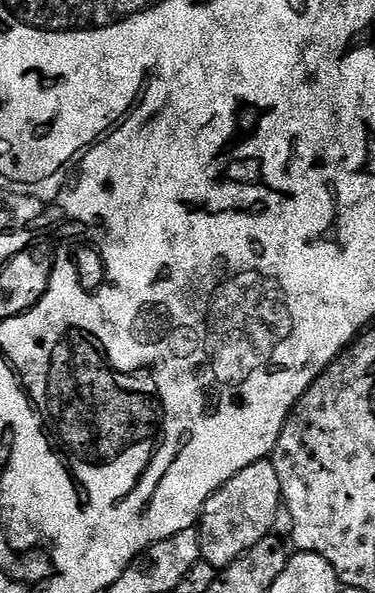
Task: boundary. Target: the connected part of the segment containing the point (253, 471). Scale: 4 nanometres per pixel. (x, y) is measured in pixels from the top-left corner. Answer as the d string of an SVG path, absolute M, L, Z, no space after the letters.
M263 460L254 462L248 468L244 468L228 484L224 484L214 495L202 505L201 515L196 523L196 529L200 536L200 548L202 549L202 561L212 564L219 572L231 566L236 559L243 558L248 551L256 548L260 540L271 537L276 520L276 510L283 504L282 489L280 488L280 476L276 476L276 468L273 461Z

